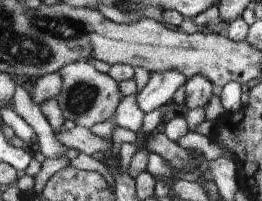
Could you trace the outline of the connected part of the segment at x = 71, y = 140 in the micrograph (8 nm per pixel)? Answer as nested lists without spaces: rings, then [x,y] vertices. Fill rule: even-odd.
[[[63,125],[63,129],[57,133],[63,145],[69,147],[71,153],[85,153],[85,155],[95,155],[95,153],[107,153],[111,149],[111,139],[101,139],[89,131],[89,127],[81,125]]]

